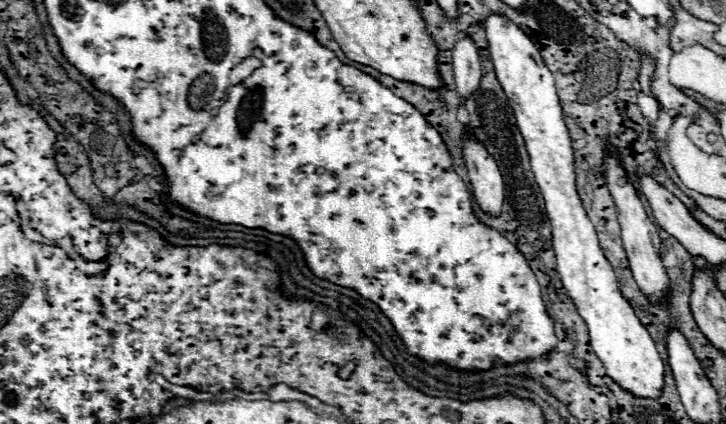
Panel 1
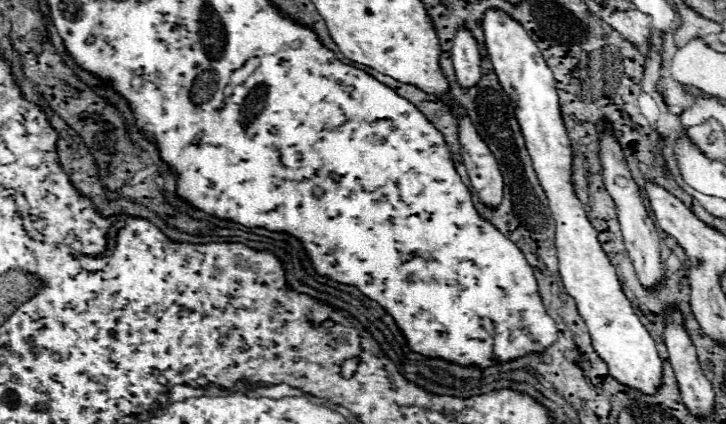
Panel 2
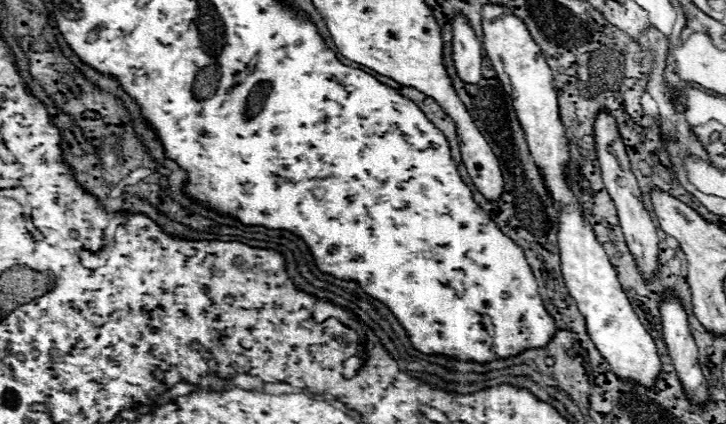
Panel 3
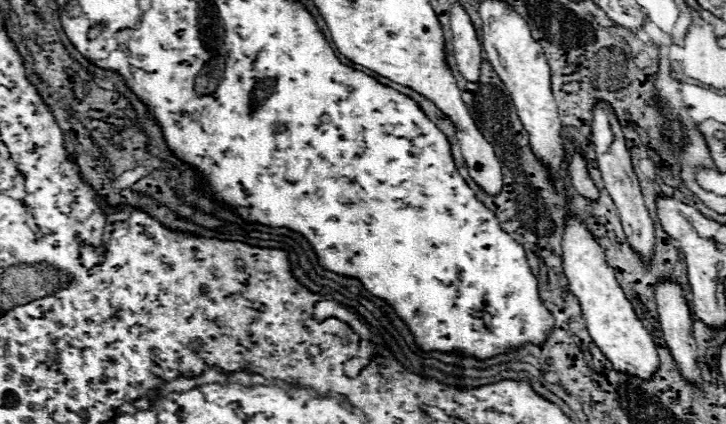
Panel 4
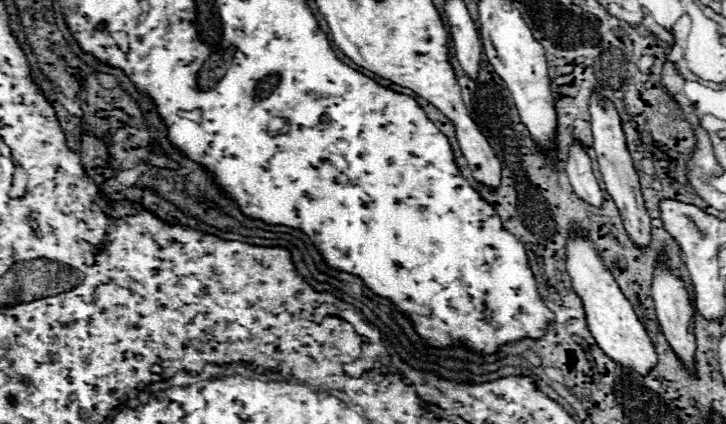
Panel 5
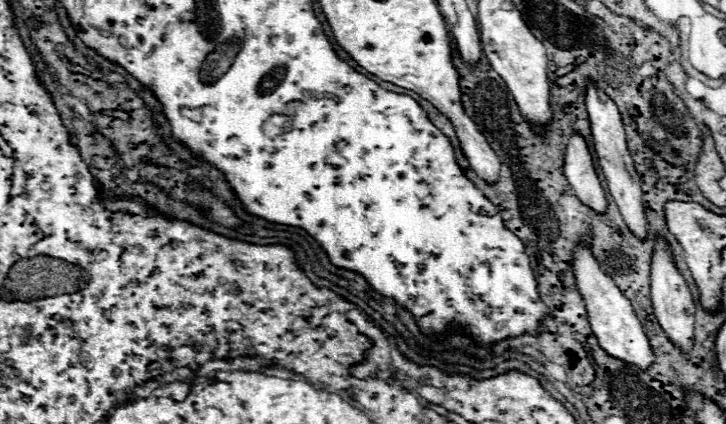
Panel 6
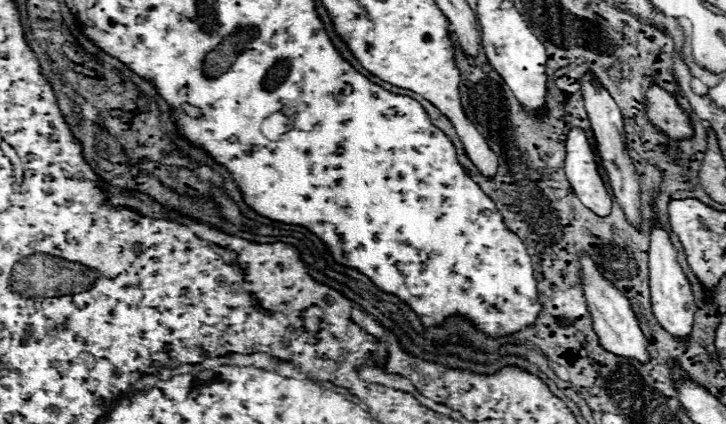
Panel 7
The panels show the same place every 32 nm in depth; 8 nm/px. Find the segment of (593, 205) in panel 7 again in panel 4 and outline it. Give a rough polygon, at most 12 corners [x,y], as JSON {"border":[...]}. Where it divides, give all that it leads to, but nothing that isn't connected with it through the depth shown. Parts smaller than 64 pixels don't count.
{"border":[[576,154],[568,162],[570,182],[580,196],[598,198],[586,172],[586,160]]}

